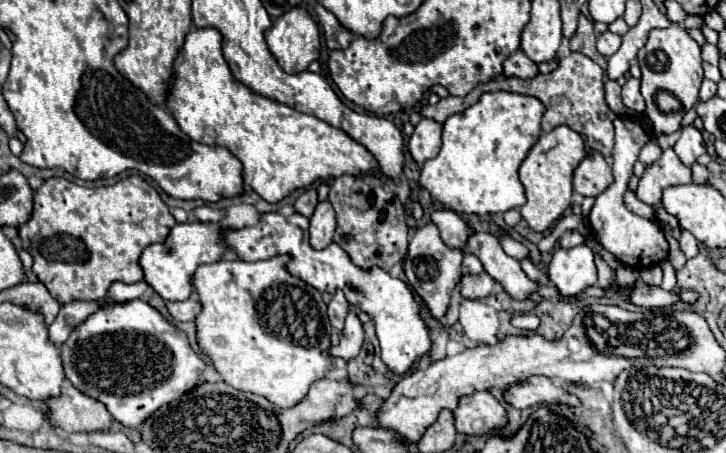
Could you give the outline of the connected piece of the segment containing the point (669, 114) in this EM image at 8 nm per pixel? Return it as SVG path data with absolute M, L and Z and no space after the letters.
M679 25L667 29L653 29L647 43L639 49L639 67L641 67L641 95L647 103L647 117L657 133L673 133L681 127L683 115L699 99L699 87L703 81L701 51L695 39Z

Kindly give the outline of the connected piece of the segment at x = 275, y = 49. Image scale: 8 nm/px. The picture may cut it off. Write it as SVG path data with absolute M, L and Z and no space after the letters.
M293 7L265 31L267 45L287 73L301 73L319 57L319 29L301 7Z

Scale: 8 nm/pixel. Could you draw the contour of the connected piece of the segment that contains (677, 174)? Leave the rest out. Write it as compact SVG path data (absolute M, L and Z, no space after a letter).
M665 149L657 161L653 161L643 175L639 177L637 185L637 199L643 203L655 205L661 199L661 191L671 185L683 185L691 181L691 169L687 169L673 149Z

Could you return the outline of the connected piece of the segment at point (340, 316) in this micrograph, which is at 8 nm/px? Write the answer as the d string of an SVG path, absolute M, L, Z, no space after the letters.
M337 291L337 293L333 295L333 299L329 301L329 305L327 305L327 315L329 315L329 321L331 321L333 329L341 331L347 313L349 313L349 303L347 303L347 299L343 297L343 291Z

